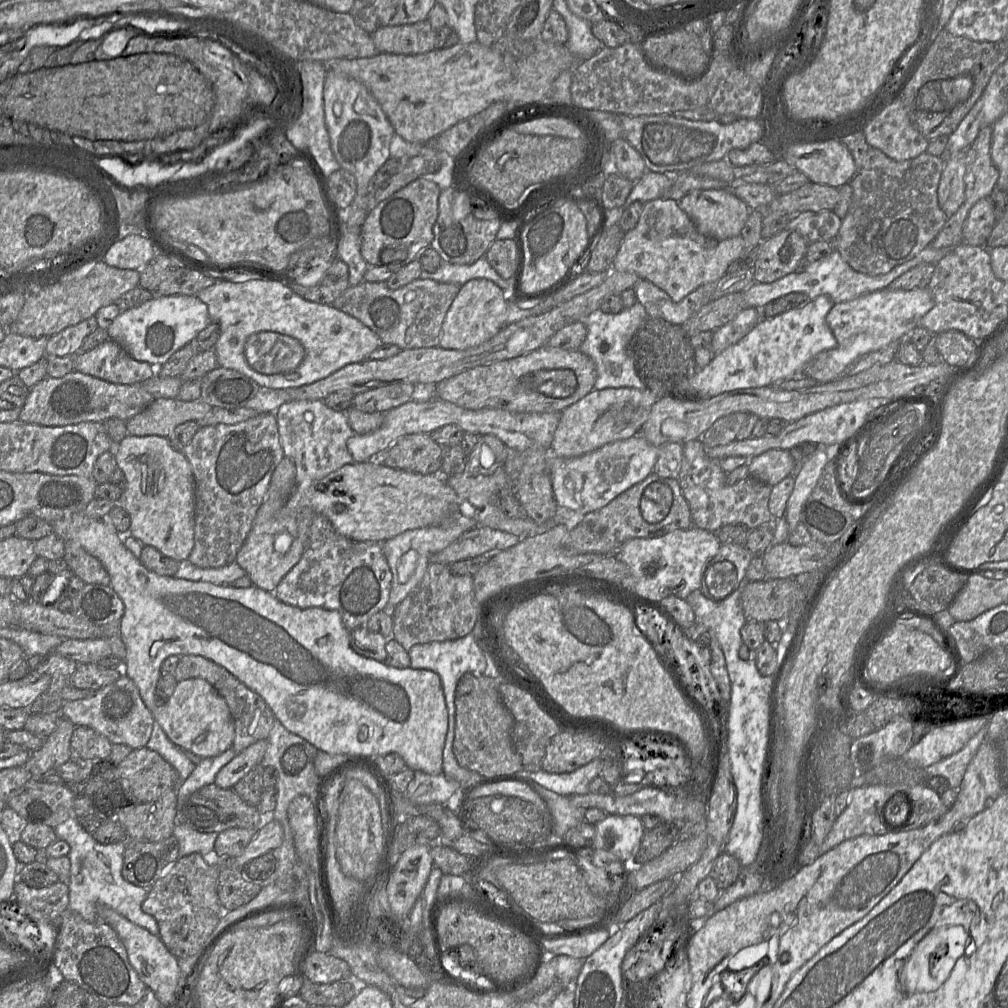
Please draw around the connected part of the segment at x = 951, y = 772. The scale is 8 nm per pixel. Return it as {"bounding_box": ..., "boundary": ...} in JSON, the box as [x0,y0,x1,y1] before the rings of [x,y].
{"bounding_box":[925,726,987,789],"boundary":[[[987,726],[981,728],[957,753],[942,759],[925,769],[927,778],[944,777],[951,789],[958,789],[968,764],[981,743],[987,739]]]}

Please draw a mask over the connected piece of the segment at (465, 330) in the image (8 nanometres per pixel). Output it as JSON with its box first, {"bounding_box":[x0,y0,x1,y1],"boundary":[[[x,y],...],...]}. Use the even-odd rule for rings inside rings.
{"bounding_box":[438,280,507,350],"boundary":[[[469,280],[460,287],[446,313],[438,346],[448,350],[464,350],[489,340],[506,325],[507,300],[506,292],[491,280]]]}

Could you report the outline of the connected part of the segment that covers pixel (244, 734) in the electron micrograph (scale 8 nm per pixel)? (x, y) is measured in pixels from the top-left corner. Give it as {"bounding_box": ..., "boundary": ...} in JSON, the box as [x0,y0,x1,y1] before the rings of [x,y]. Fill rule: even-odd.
{"bounding_box":[172,655,276,753],"boundary":[[[182,655],[172,674],[176,680],[182,681],[190,678],[201,678],[208,681],[215,690],[225,699],[234,725],[234,739],[231,748],[237,753],[260,740],[265,740],[276,720],[273,712],[256,692],[233,676],[224,667],[199,655]]]}

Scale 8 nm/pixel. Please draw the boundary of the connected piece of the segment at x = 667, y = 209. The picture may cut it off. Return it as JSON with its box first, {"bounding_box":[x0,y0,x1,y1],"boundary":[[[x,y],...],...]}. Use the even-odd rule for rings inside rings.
{"bounding_box":[611,198,747,302],"boundary":[[[659,198],[643,204],[636,226],[624,233],[611,270],[635,273],[679,302],[701,285],[721,279],[729,264],[747,250],[741,235],[724,240],[705,236],[680,208],[678,201]]]}

